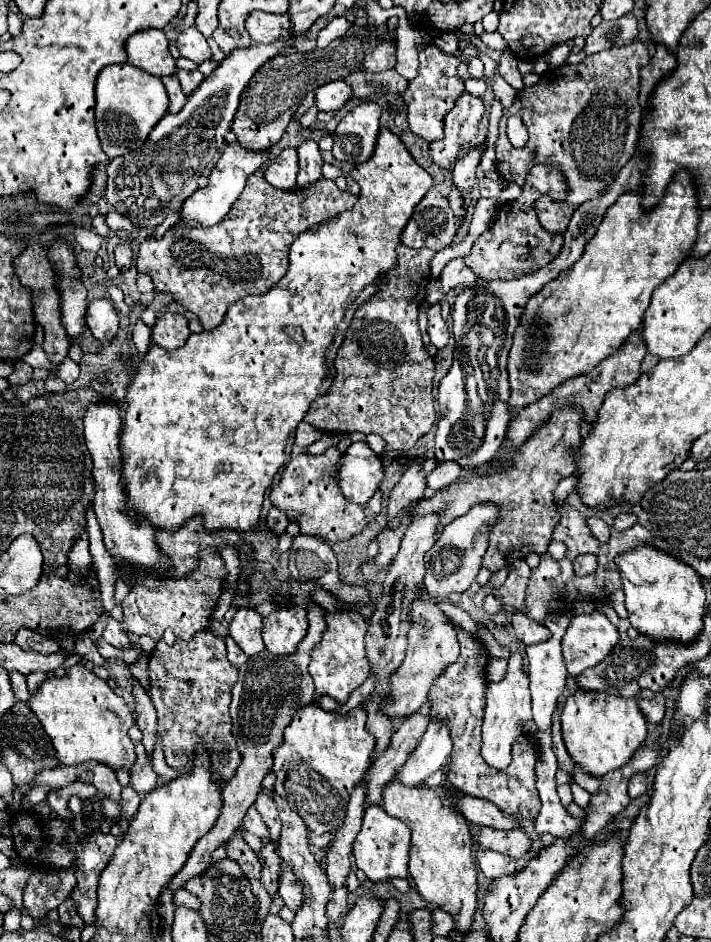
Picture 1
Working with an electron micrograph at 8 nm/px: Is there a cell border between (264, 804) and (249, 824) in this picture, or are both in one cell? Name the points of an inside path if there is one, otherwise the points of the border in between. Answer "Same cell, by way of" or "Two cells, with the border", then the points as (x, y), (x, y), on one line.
Two cells, with the border (254, 806), (258, 810), (258, 813), (260, 813), (260, 815), (262, 816), (262, 819), (264, 820), (266, 827), (268, 828), (271, 842)

